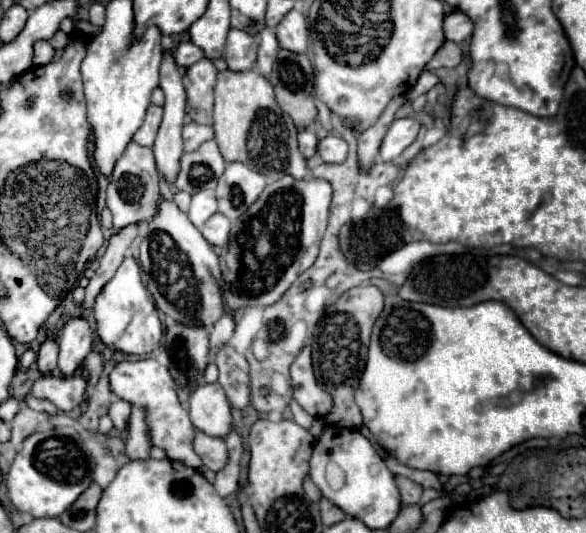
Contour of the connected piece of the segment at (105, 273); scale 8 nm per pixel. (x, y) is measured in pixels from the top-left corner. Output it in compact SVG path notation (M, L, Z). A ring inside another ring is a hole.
M133 224L133 226L123 228L115 236L111 236L109 246L107 246L103 258L101 258L101 264L99 264L95 276L89 280L89 286L85 288L85 298L81 302L81 308L93 308L95 298L99 296L99 292L103 290L103 286L115 276L115 270L121 266L127 248L131 246L133 238L137 236L137 230L139 230L139 226Z

